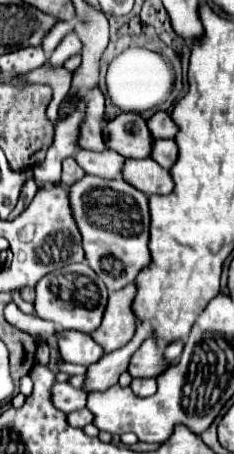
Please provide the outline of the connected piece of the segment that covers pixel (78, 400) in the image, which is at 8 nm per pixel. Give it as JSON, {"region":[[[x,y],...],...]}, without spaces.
{"region":[[[56,384],[52,388],[52,402],[66,414],[82,410],[86,406],[86,392],[74,388],[72,384]]]}

